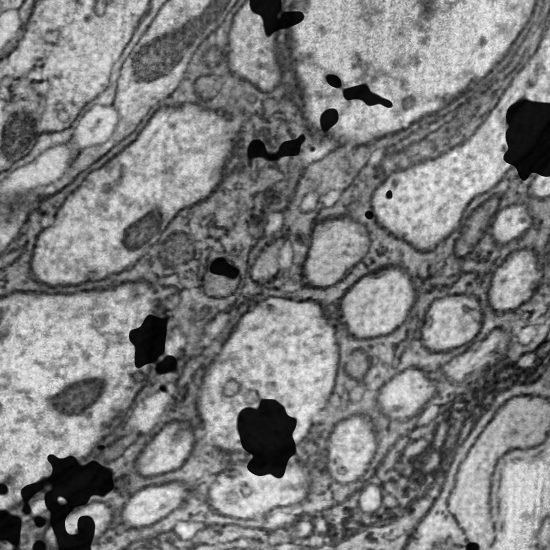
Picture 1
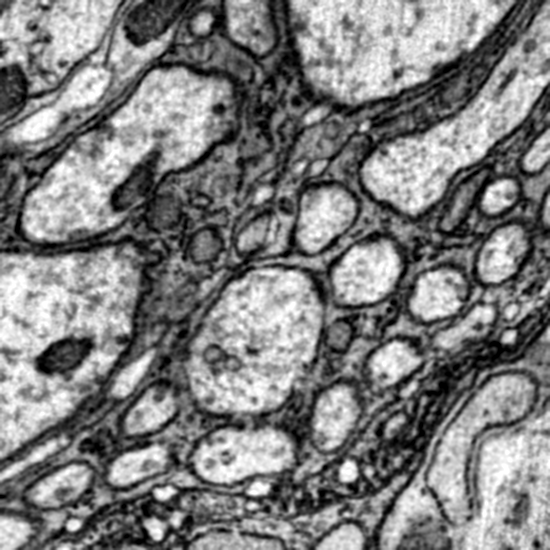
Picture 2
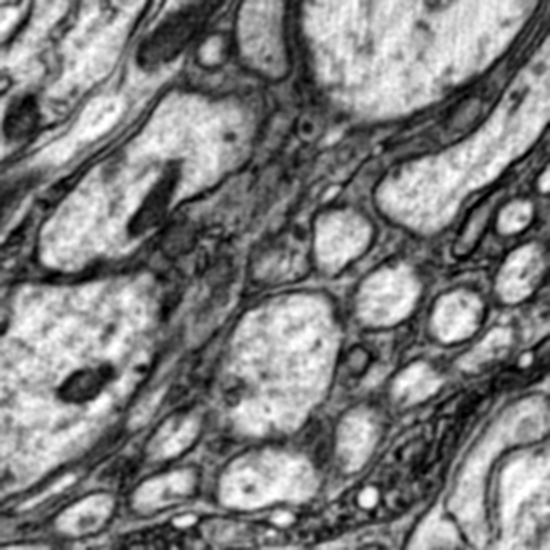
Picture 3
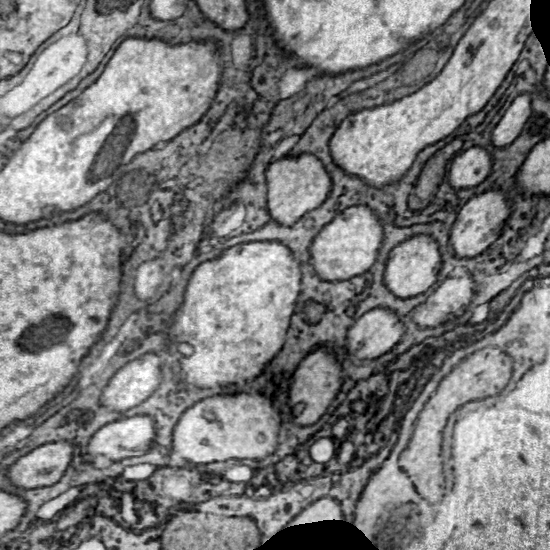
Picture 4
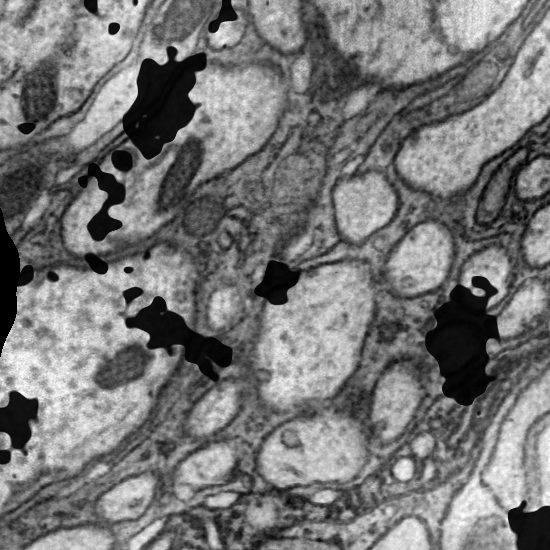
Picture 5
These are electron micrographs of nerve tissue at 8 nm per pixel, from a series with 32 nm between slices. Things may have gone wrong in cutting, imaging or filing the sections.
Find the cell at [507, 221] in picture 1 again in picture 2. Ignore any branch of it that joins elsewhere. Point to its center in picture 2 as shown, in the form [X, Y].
[500, 195]

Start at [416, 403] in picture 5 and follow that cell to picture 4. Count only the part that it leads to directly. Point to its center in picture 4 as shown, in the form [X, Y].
[319, 378]

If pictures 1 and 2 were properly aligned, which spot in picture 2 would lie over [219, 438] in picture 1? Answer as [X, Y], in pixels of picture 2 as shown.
[199, 405]

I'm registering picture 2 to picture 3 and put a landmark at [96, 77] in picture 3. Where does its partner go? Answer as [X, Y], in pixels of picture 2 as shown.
[85, 46]

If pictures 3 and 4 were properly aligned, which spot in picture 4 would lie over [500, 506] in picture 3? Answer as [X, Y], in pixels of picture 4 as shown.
[453, 459]

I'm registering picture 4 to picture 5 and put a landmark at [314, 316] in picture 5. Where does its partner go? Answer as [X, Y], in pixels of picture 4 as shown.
[241, 293]

